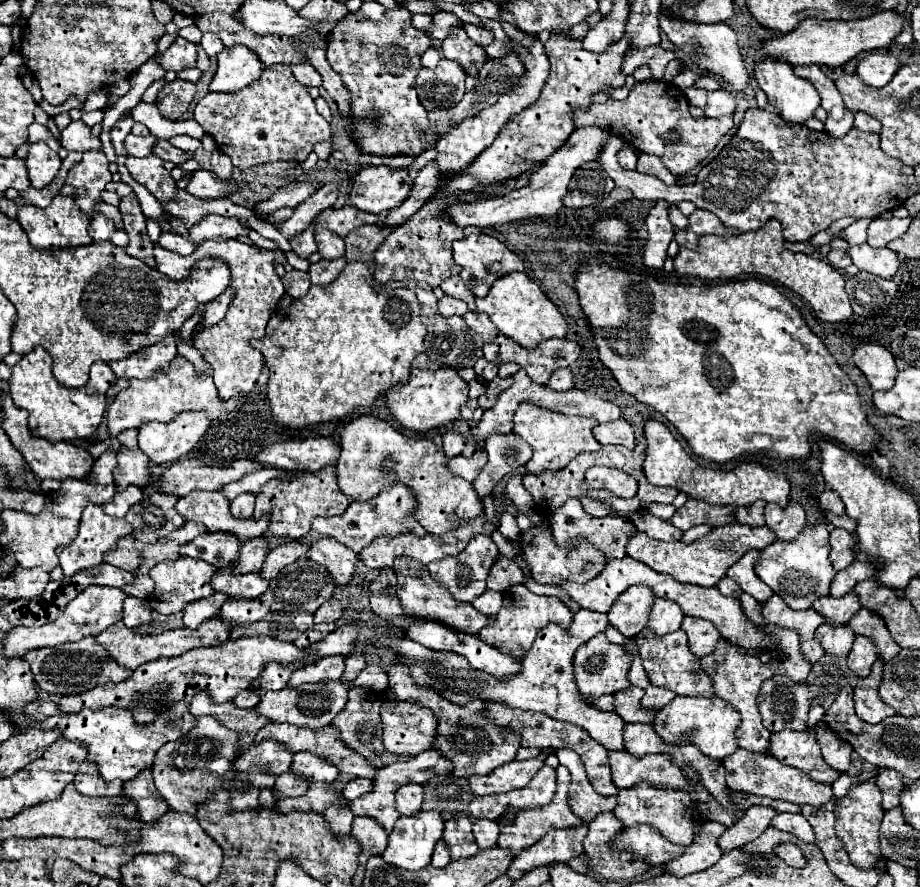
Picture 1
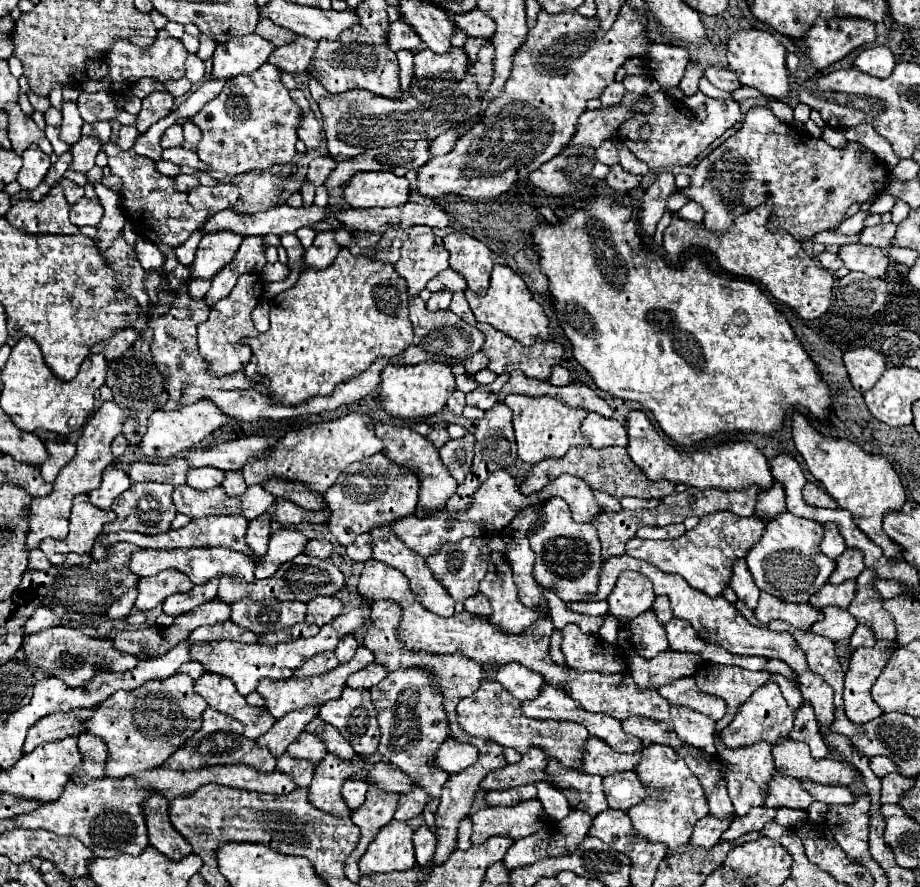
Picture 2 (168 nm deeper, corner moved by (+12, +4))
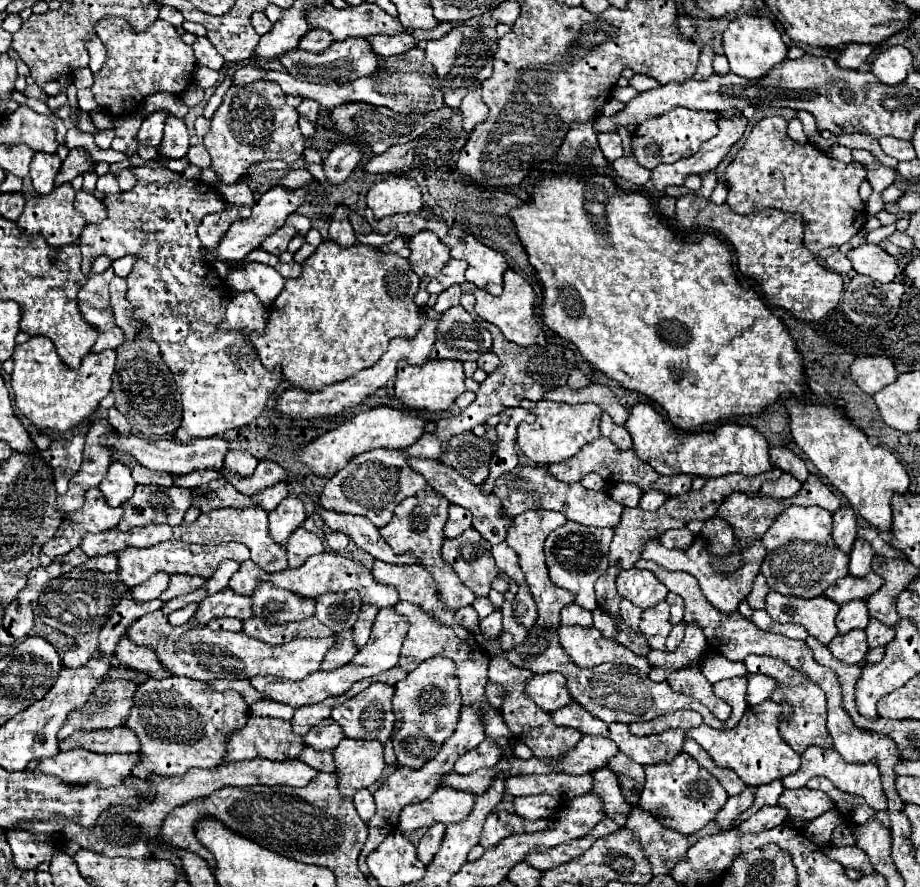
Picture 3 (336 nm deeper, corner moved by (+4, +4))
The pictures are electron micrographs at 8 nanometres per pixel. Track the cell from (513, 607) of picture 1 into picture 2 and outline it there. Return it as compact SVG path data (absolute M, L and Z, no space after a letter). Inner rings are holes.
M492 552L490 564L488 564L488 574L480 582L480 592L490 600L492 604L492 616L484 618L490 624L498 626L500 630L508 634L518 634L530 628L536 620L550 616L546 610L544 614L538 610L526 608L516 592L512 568L506 562L506 558L498 552Z

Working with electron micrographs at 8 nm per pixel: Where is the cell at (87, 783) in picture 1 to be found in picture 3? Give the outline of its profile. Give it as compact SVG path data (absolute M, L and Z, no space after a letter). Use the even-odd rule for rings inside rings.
M118 726L112 730L74 732L68 740L60 742L60 750L72 750L72 748L84 748L96 754L140 752L140 740L128 726Z

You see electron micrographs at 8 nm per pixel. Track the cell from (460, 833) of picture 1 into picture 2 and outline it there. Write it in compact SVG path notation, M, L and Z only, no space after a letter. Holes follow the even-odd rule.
M422 668L396 670L371 688L370 694L382 732L378 752L386 760L396 764L402 772L406 772L412 780L416 780L416 786L424 788L430 794L432 802L424 808L424 820L426 826L436 834L436 804L440 802L440 790L448 780L448 774L434 768L434 754L450 732L446 724L446 712L440 702L442 698L432 690L432 676Z

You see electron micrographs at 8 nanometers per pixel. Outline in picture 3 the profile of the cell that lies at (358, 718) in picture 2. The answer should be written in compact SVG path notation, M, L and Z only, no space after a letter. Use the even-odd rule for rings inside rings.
M370 684L358 696L346 700L344 704L332 708L332 718L344 728L346 738L354 740L380 740L386 742L388 734L394 730L396 716L392 712L392 696L394 688L388 684Z

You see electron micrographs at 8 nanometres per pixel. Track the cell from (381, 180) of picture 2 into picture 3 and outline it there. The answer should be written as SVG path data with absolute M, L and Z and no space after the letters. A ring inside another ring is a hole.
M388 176L372 186L366 204L374 212L376 220L394 214L418 214L422 208L422 192L410 178Z

